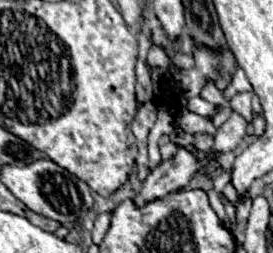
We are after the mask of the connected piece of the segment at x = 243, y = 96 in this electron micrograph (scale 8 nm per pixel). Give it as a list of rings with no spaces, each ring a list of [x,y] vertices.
[[[240,92],[236,94],[232,100],[230,100],[230,106],[234,112],[242,114],[248,122],[252,120],[252,110],[250,110],[250,98],[252,98],[252,92]]]

